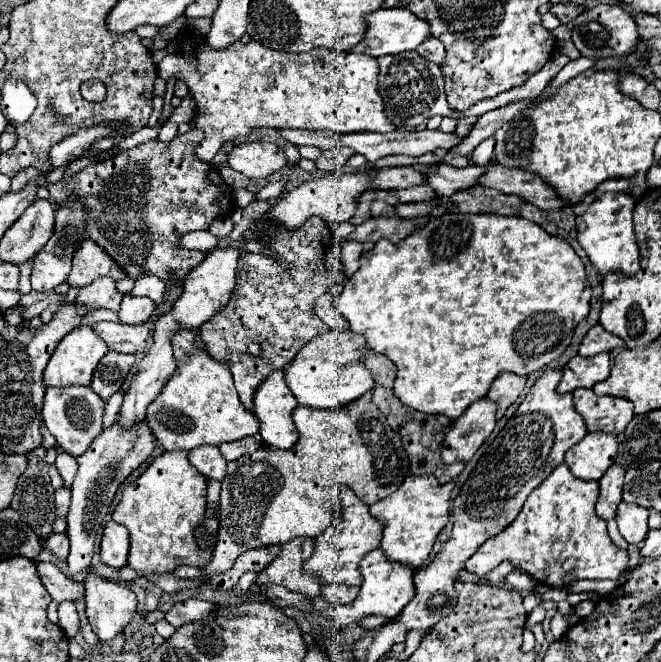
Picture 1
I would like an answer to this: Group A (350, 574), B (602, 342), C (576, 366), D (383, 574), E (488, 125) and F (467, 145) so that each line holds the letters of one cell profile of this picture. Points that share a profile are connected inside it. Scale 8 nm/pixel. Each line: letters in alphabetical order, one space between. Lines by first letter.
A
B
C
D
E F

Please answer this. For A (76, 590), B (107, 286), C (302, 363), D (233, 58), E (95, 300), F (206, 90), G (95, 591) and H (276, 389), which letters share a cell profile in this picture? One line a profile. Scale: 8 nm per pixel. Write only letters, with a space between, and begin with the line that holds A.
A
B E
C
D F
G
H

